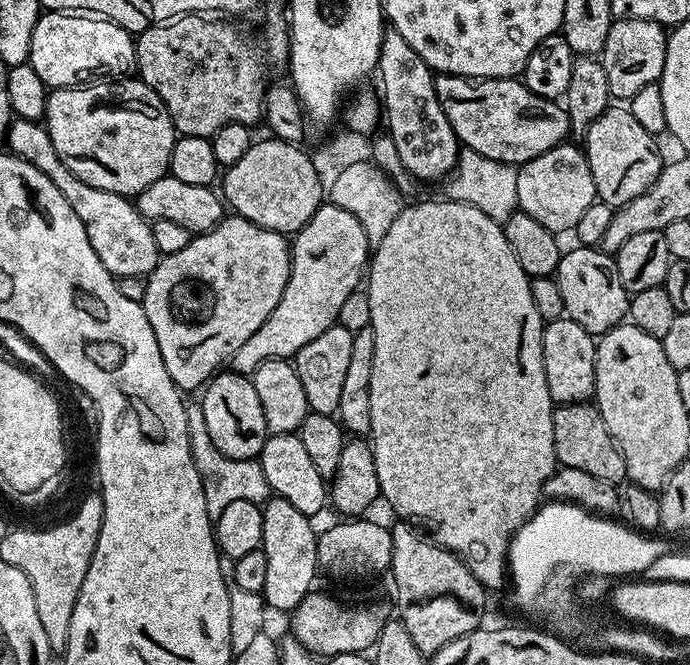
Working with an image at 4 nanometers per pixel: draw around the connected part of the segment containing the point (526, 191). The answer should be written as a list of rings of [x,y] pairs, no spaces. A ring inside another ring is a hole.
[[[571,142],[559,144],[556,148],[546,150],[546,154],[519,165],[516,177],[519,211],[530,214],[530,218],[542,222],[542,226],[557,234],[563,233],[563,228],[575,229],[582,214],[586,214],[588,207],[596,200],[596,187],[590,174],[588,157]]]

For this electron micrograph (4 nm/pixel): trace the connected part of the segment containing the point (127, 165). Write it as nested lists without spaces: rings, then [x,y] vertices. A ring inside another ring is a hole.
[[[116,78],[111,82],[89,82],[74,88],[53,88],[48,94],[44,120],[50,134],[50,142],[66,162],[69,170],[82,182],[98,190],[113,192],[119,196],[135,197],[155,180],[165,179],[170,154],[174,150],[178,133],[162,98],[154,94],[139,78]]]

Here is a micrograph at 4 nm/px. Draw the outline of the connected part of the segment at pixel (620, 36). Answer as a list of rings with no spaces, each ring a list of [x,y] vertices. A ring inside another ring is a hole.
[[[613,19],[602,53],[606,82],[610,82],[610,94],[613,98],[620,102],[631,101],[632,96],[642,90],[642,86],[659,81],[668,53],[668,38],[665,25],[653,20]]]

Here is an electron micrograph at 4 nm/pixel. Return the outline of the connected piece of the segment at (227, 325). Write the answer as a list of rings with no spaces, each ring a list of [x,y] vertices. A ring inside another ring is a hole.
[[[235,214],[225,215],[213,228],[193,235],[178,254],[161,255],[155,270],[146,277],[142,303],[146,318],[150,318],[154,338],[158,338],[162,362],[166,362],[166,370],[177,388],[199,389],[207,385],[217,375],[219,364],[230,359],[267,320],[269,323],[291,272],[289,237],[283,232],[259,228],[254,222]]]

